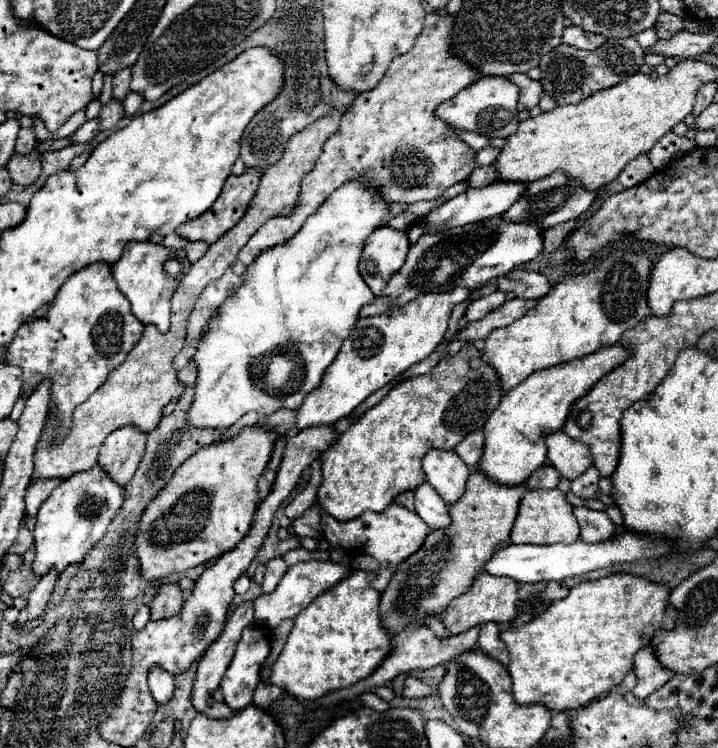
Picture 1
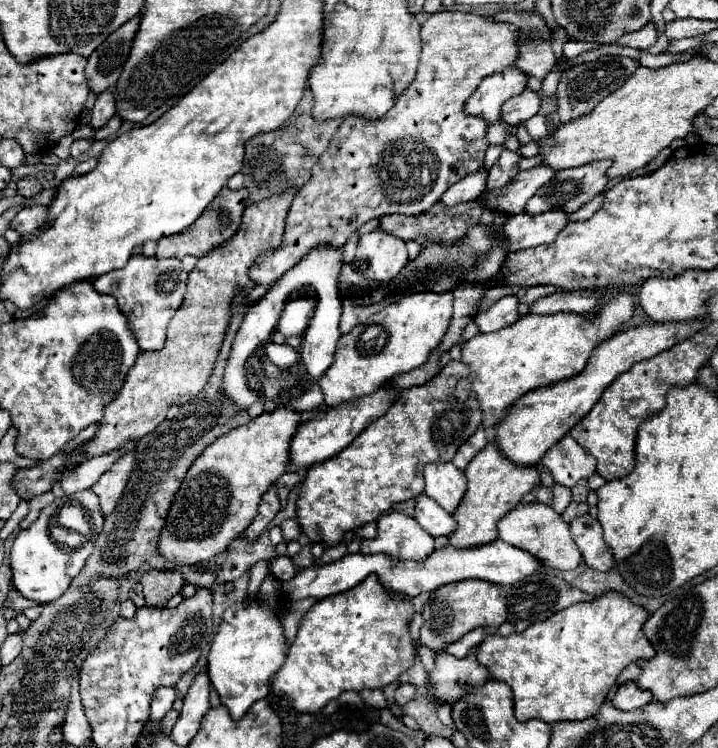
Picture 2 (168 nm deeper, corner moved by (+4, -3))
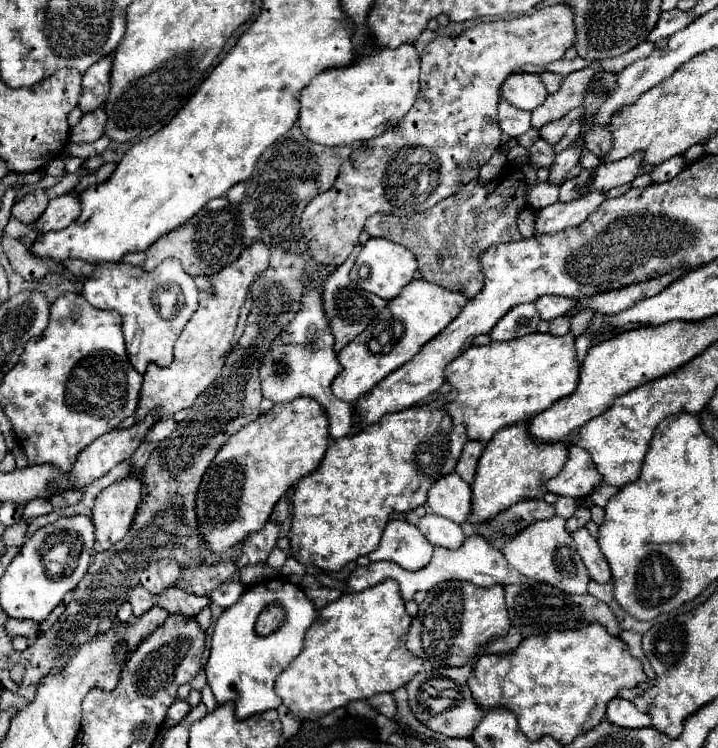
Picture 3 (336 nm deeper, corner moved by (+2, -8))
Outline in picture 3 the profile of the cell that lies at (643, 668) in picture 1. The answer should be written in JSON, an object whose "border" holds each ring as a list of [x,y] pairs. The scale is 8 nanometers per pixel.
{"border":[[[624,698],[610,700],[608,710],[606,710],[606,718],[612,724],[618,724],[624,728],[644,728],[650,724],[650,716],[640,712],[638,708],[634,708],[634,704]]]}

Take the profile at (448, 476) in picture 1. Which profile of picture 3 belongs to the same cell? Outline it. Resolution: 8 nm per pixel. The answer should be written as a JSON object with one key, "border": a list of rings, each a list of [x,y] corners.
{"border":[[[456,472],[438,478],[428,490],[430,512],[458,524],[462,524],[470,512],[470,498],[470,484],[460,480]]]}

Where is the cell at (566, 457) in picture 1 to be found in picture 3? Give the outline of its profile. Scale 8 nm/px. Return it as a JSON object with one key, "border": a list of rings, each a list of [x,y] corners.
{"border":[[[570,442],[564,468],[558,472],[558,476],[546,482],[546,488],[556,496],[582,498],[588,496],[598,484],[602,484],[602,474],[594,468],[590,454],[584,448]]]}

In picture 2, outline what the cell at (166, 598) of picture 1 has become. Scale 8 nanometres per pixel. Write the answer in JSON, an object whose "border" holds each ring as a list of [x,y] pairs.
{"border":[[[152,569],[140,577],[140,583],[144,587],[146,605],[162,607],[166,599],[180,593],[184,579],[174,569]]]}

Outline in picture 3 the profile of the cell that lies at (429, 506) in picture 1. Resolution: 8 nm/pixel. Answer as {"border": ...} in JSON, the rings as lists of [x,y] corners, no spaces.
{"border":[[[424,514],[420,518],[418,528],[422,530],[422,534],[428,538],[428,542],[432,546],[444,546],[444,548],[458,548],[462,544],[462,540],[466,538],[460,524],[442,518],[438,514]]]}

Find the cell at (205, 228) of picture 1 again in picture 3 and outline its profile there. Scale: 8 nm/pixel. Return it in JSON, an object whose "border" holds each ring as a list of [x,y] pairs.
{"border":[[[216,198],[202,208],[194,218],[190,218],[182,228],[170,232],[170,236],[162,236],[146,250],[144,270],[154,270],[166,258],[178,258],[188,274],[204,274],[210,276],[214,270],[234,262],[244,248],[242,242],[242,212],[238,204],[232,204],[228,198]]]}

